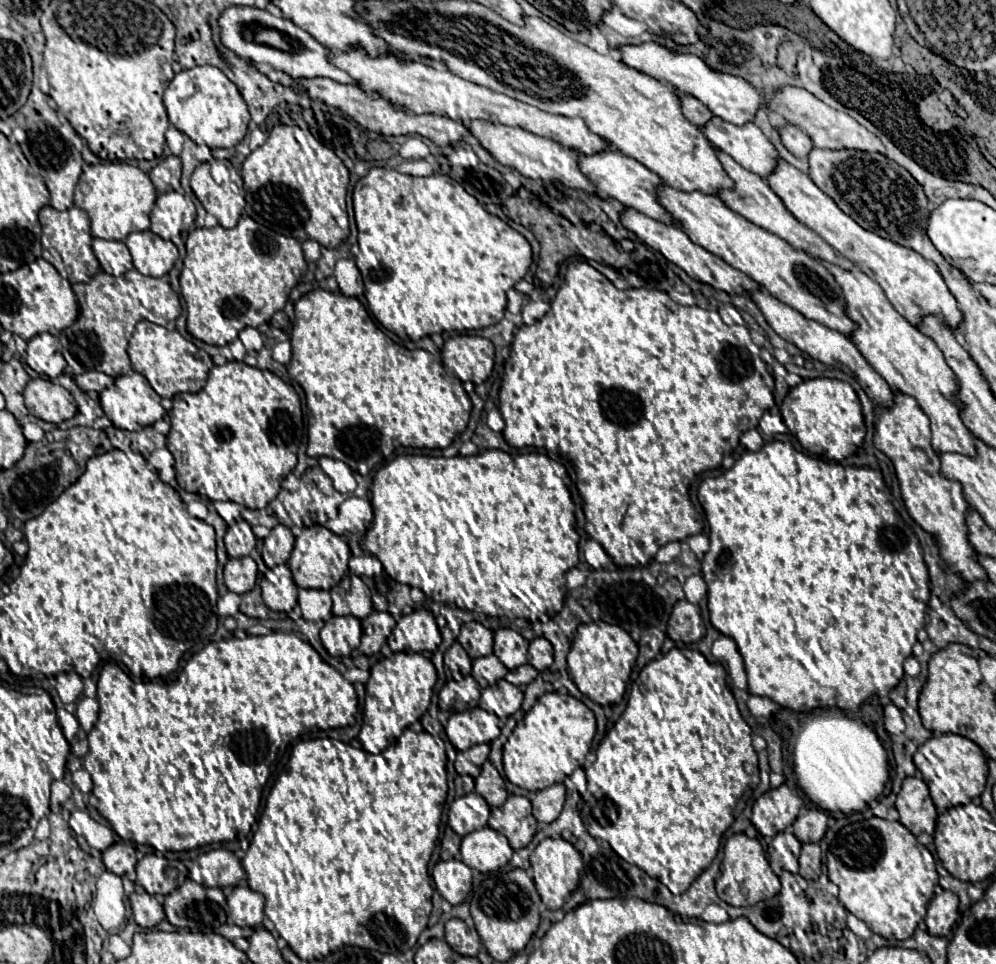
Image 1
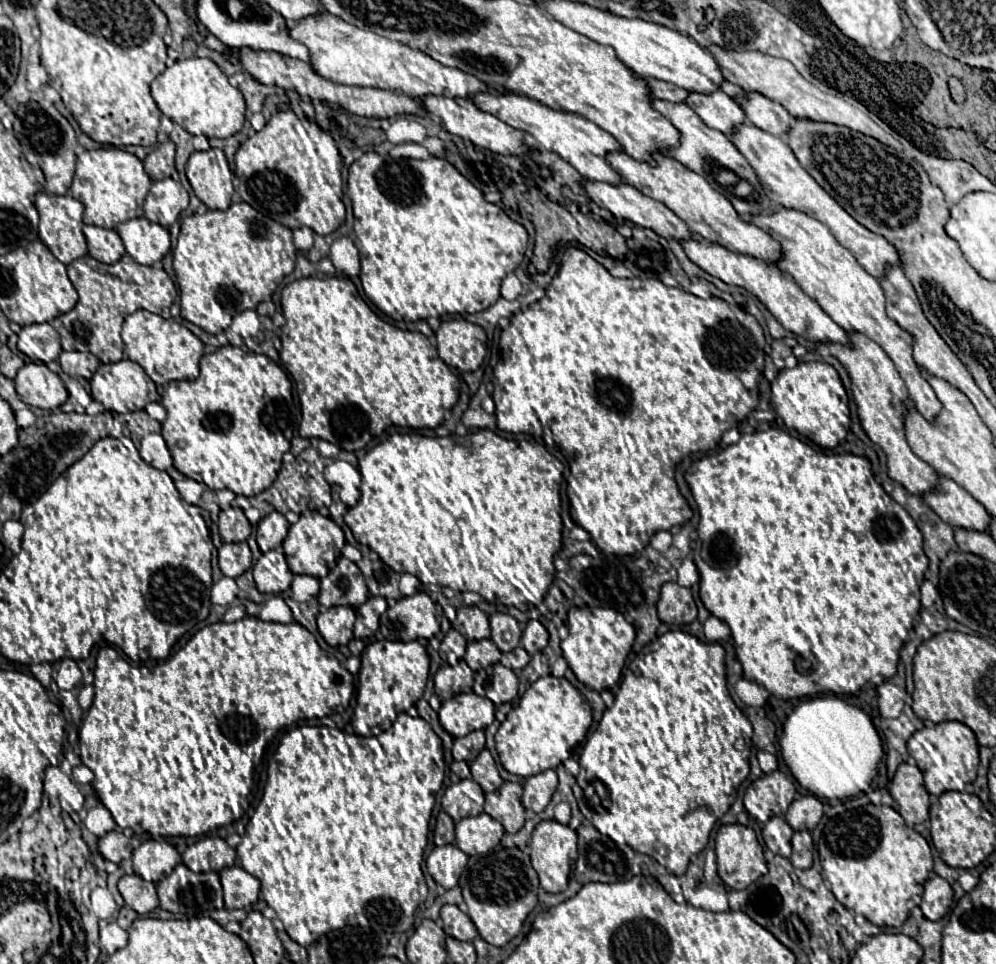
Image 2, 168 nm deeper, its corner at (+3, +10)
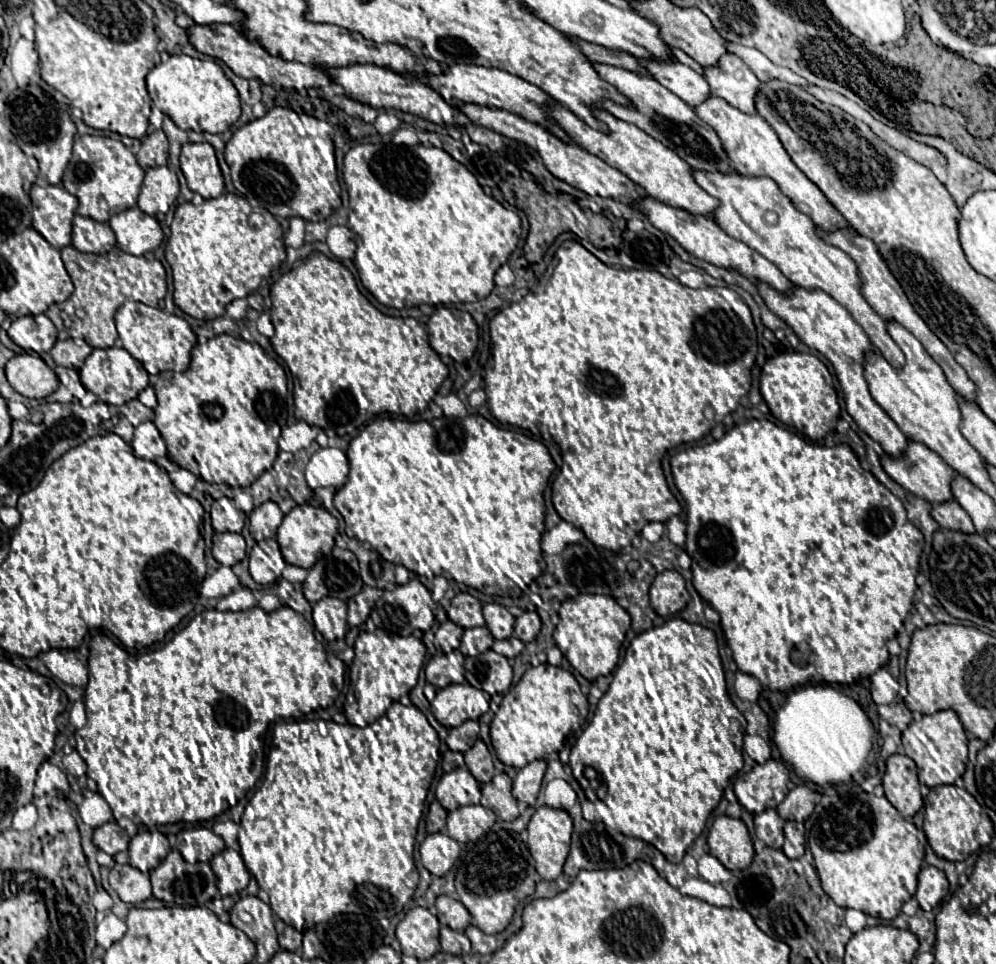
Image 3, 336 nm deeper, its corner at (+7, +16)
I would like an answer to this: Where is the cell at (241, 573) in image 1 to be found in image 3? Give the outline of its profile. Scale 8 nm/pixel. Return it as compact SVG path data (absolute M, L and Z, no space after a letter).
M221 532L213 536L213 558L223 566L235 566L245 558L245 540L241 534Z

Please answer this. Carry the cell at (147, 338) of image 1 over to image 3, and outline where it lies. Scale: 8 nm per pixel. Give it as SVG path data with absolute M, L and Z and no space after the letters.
M127 300L115 314L115 324L123 348L143 364L149 374L159 374L163 370L185 372L191 362L191 350L197 344L197 336L191 326L173 314L167 314L159 308L145 306L141 302Z

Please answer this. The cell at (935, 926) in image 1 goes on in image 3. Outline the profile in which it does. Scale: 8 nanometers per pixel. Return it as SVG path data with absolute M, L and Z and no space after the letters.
M925 866L919 872L919 886L915 898L923 910L935 910L947 896L947 892L949 892L949 882L941 870Z

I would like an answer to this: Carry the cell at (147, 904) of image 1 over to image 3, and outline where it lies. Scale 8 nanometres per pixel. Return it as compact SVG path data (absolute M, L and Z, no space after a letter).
M115 864L109 874L111 888L119 894L119 898L127 904L141 904L151 898L151 882L137 868L125 864Z

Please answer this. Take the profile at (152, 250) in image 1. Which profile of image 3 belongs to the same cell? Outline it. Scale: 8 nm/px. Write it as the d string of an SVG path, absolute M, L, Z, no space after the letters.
M137 206L111 216L109 226L117 236L119 248L133 256L153 252L163 242L163 230L159 222L153 216L141 212Z

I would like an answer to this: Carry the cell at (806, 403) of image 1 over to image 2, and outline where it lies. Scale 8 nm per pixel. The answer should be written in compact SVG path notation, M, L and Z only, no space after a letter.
M799 362L795 368L783 368L771 382L771 406L789 430L797 430L819 448L835 448L851 424L849 396L841 378L833 366L823 362Z

